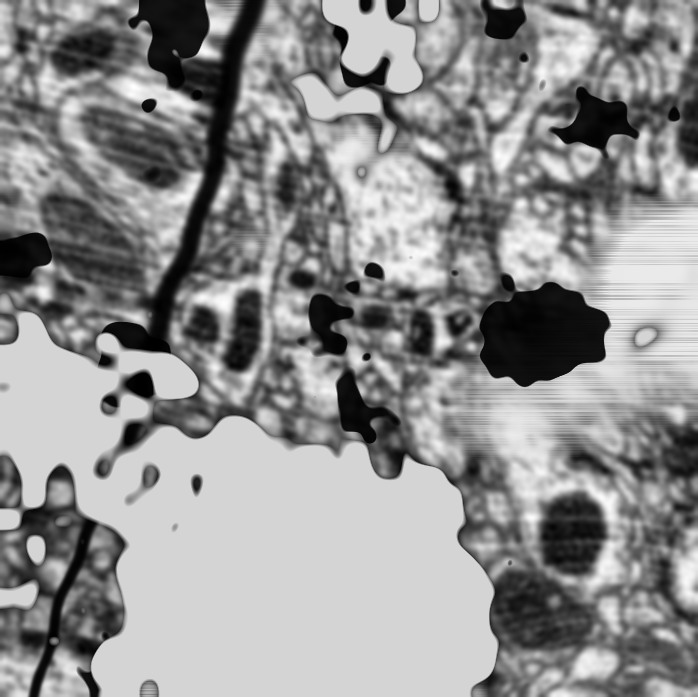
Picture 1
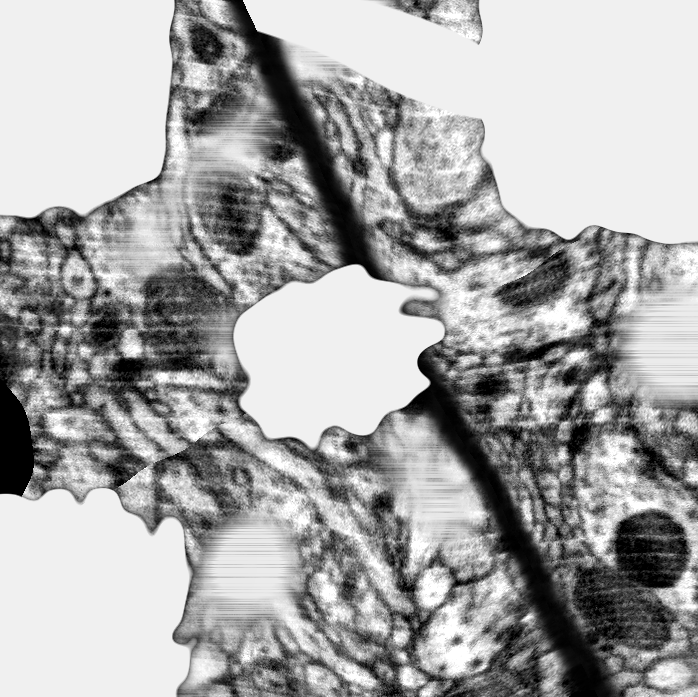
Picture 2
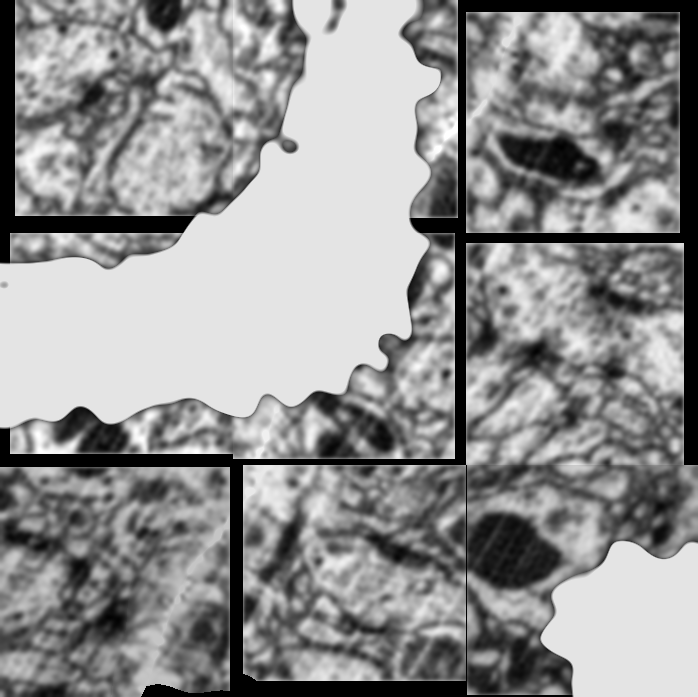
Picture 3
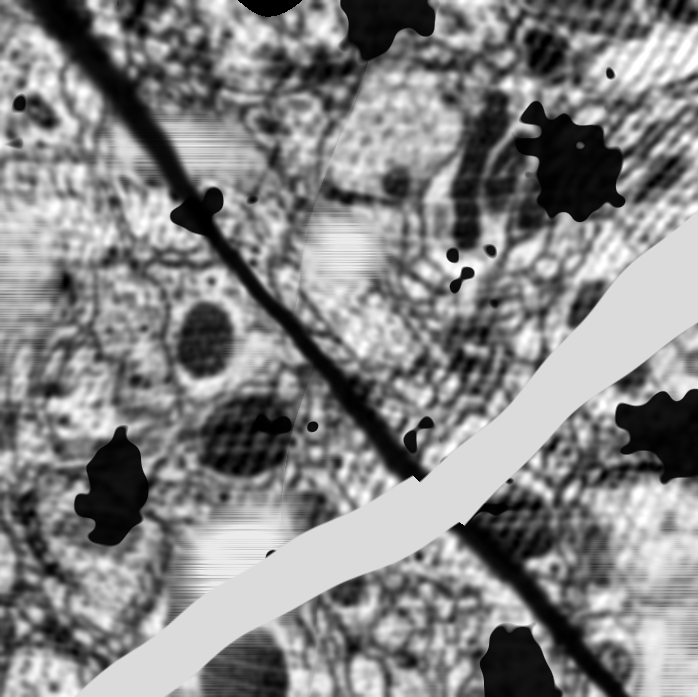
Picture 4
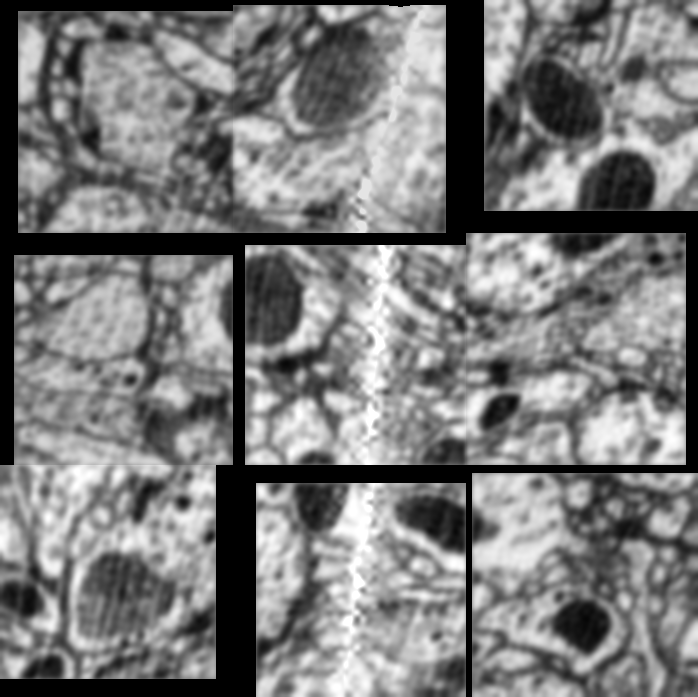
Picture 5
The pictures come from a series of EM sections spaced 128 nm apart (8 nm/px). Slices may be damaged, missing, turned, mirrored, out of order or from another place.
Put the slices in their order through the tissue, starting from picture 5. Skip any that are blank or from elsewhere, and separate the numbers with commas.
5, 2, 1, 3, 4

